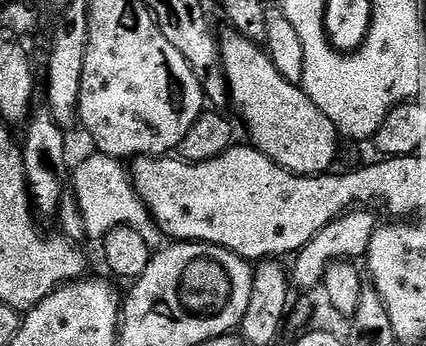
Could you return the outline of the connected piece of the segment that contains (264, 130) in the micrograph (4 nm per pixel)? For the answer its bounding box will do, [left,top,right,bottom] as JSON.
[218,31,341,177]

